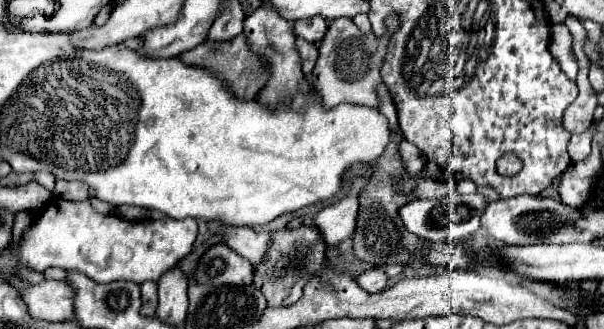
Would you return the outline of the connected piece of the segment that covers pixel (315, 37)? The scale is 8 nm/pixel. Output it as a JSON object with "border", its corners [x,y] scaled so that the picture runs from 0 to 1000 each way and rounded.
{"border":[[[515,52],[515,58],[495,58],[485,70],[488,82],[488,106],[512,125],[512,131],[525,131],[535,119],[538,94],[541,94],[541,58],[531,52]]]}

